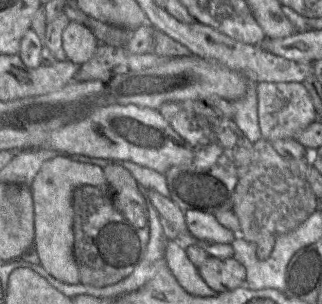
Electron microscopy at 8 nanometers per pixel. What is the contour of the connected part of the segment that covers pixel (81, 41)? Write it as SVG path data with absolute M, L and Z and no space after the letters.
M70 21L62 33L62 46L67 60L81 66L95 53L99 41L92 31L81 23Z

